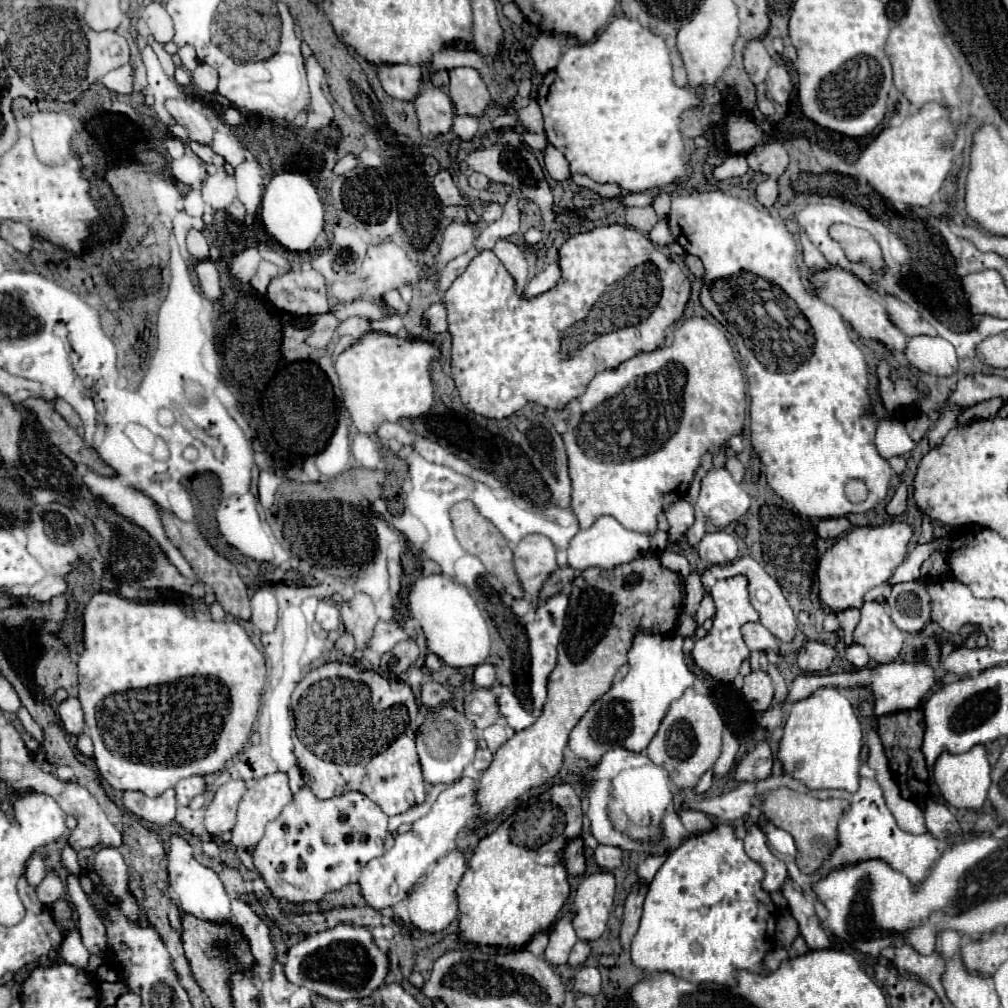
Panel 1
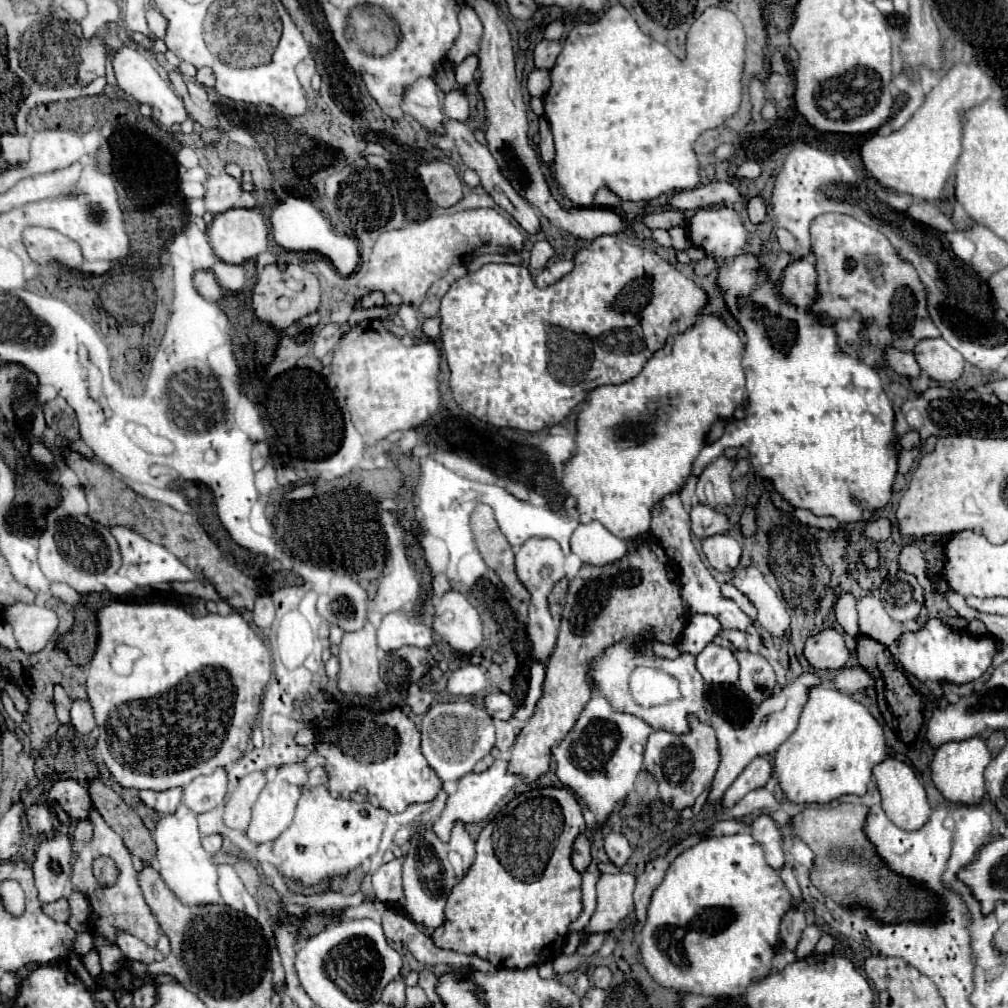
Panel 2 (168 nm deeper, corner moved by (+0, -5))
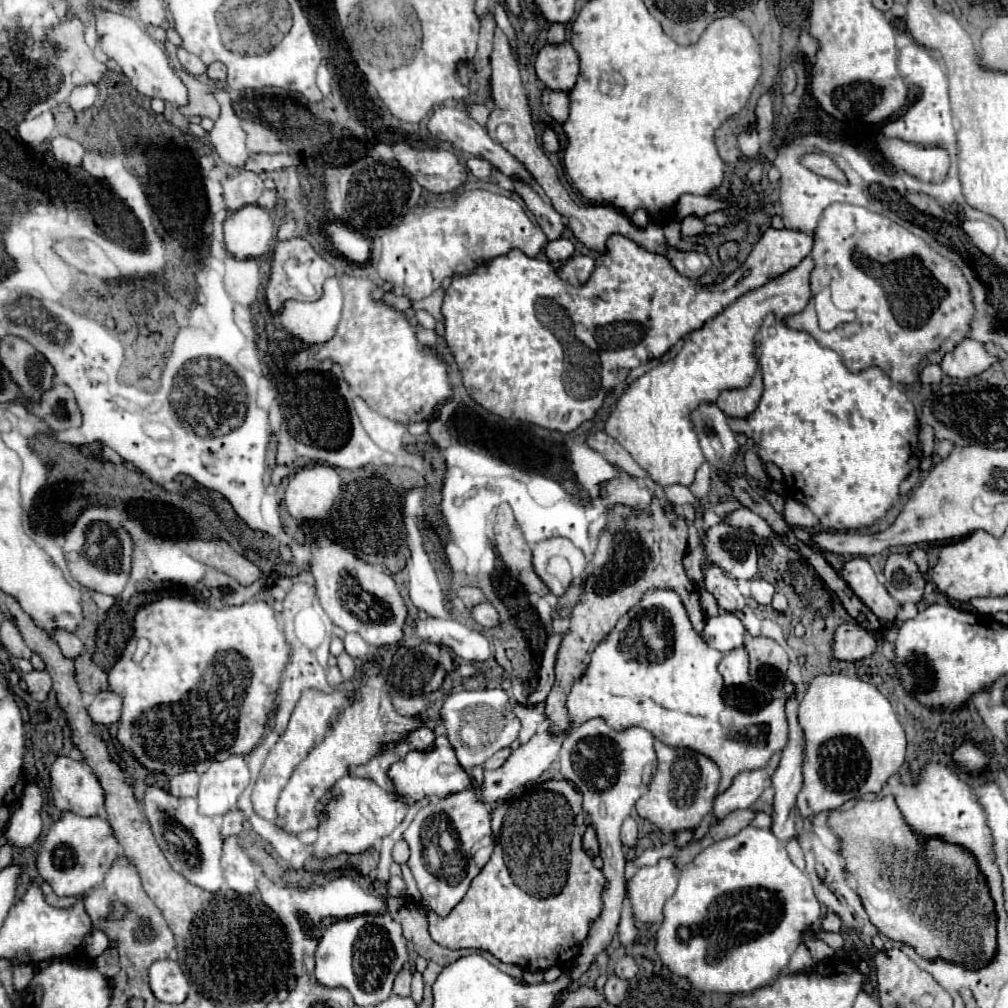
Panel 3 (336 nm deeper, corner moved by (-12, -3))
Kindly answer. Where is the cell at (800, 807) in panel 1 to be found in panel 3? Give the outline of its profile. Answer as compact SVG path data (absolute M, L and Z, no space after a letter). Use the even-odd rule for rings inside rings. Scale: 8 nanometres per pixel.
M891 795L883 797L883 799L875 799L875 801L863 801L859 799L851 809L847 811L841 811L841 809L835 809L829 813L827 817L827 825L831 827L831 831L837 835L839 839L839 851L841 851L841 857L847 861L847 871L857 879L857 895L871 919L871 923L879 929L881 935L893 939L893 941L903 941L903 943L911 943L911 947L915 947L915 951L919 951L919 955L927 957L927 959L935 959L935 957L941 957L941 959L951 959L955 963L963 963L965 967L983 967L983 963L987 963L995 951L997 951L997 941L995 941L995 911L991 909L991 897L989 897L989 889L987 889L987 883L983 879L983 875L979 875L979 869L977 869L977 877L975 877L975 861L973 857L963 851L961 847L957 845L947 845L939 839L931 839L931 841L923 841L921 837L913 835L913 831L903 823L903 817L895 805L895 799Z

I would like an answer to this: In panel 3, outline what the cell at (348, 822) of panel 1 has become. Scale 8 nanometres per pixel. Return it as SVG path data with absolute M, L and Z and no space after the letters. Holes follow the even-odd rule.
M345 775L333 785L333 789L329 791L329 799L319 801L317 813L321 815L321 821L317 827L319 835L315 843L311 843L313 857L329 859L341 853L359 855L369 849L375 849L377 843L403 821L407 813L407 805L401 803L395 795L383 791L371 779Z

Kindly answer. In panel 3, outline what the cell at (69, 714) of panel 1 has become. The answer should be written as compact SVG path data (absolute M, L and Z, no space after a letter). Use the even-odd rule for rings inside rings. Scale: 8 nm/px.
M103 691L99 695L93 697L93 701L87 707L89 717L97 723L97 725L111 725L117 723L121 717L121 703L119 703L119 695L111 693L111 691Z

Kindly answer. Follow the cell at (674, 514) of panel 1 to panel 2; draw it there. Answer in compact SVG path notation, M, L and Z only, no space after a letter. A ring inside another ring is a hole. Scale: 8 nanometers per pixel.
M671 493L667 497L663 497L663 501L653 505L653 521L651 521L651 533L657 537L657 541L661 543L661 547L665 549L667 557L671 561L675 561L681 571L681 597L685 601L685 605L689 607L689 611L695 613L709 613L715 615L717 621L723 625L723 629L741 629L747 631L749 627L749 617L735 605L735 601L727 599L721 595L719 583L713 579L711 571L705 567L705 563L701 561L697 549L691 543L691 521L689 521L689 513L683 509L683 503L679 499L679 493Z

